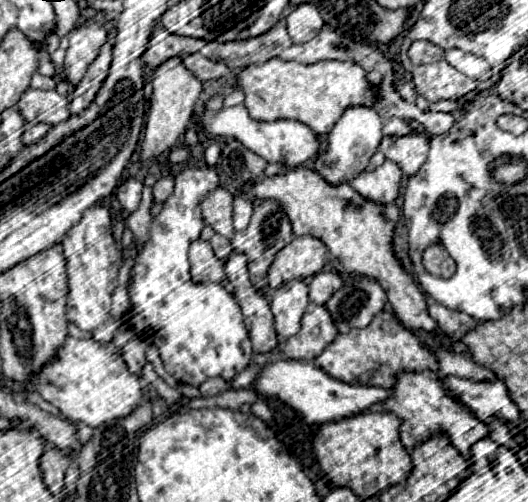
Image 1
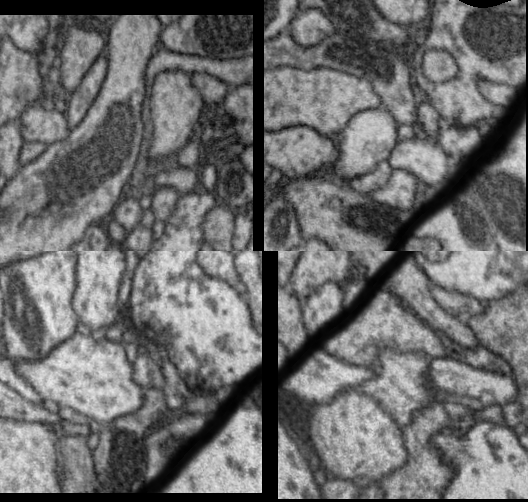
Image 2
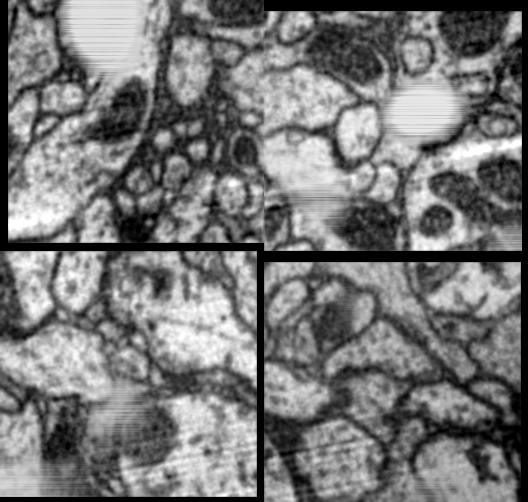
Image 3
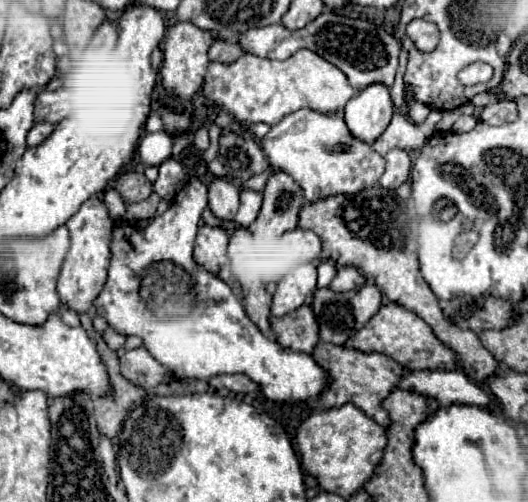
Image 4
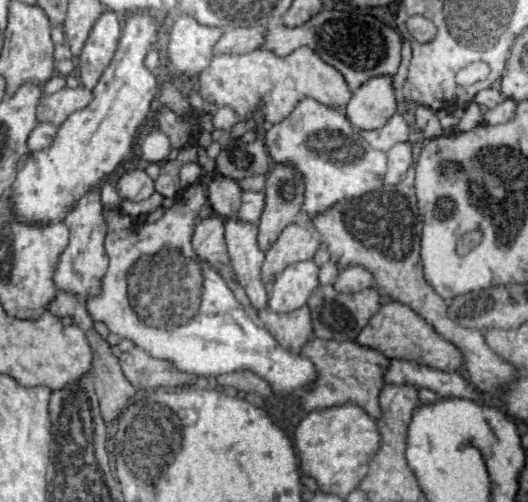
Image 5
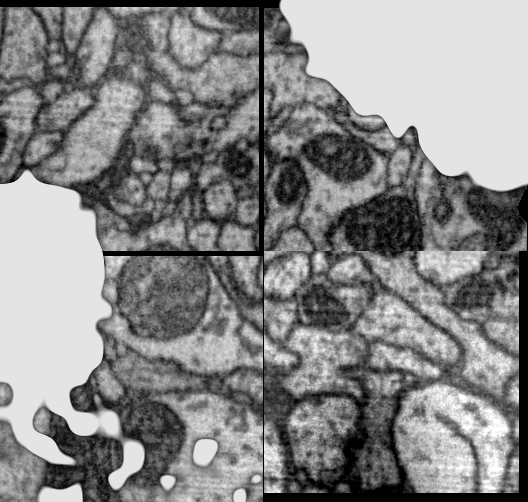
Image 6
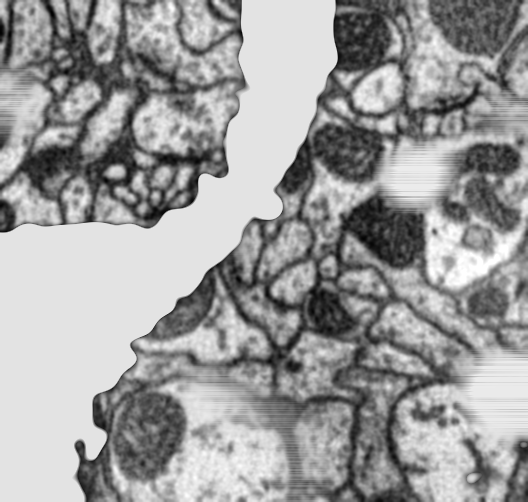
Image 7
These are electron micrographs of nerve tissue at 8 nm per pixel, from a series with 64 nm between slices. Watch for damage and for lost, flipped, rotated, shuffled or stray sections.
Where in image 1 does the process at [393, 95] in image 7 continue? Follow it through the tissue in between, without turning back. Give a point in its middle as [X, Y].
[357, 135]

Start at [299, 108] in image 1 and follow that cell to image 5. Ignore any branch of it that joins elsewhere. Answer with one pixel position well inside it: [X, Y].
[257, 81]

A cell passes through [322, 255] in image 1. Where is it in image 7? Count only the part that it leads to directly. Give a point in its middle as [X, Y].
[294, 243]

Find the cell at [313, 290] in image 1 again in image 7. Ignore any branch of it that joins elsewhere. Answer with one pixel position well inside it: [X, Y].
[365, 281]

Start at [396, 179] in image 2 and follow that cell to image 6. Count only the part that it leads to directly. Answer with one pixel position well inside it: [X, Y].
[400, 164]

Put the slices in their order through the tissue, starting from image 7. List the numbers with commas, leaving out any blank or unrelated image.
7, 6, 5, 4, 3, 2, 1

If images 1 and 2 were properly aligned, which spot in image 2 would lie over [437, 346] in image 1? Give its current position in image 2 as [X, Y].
[436, 330]

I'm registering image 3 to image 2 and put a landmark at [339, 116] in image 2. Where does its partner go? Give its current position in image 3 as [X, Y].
[325, 119]

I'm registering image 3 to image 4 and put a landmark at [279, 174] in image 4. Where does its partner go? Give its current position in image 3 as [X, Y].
[272, 185]

